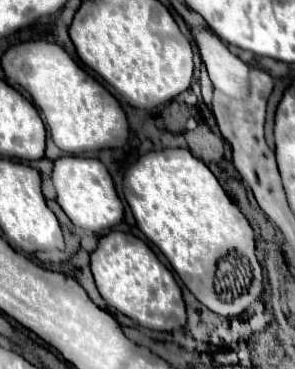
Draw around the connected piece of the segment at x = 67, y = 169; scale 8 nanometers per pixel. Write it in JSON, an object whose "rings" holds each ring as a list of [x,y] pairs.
{"rings":[[[70,155],[56,159],[54,171],[52,171],[52,183],[58,193],[56,203],[64,209],[64,213],[70,217],[70,221],[76,227],[94,231],[94,233],[102,233],[122,221],[124,205],[122,205],[120,197],[116,195],[108,169],[98,159],[70,157]]]}

